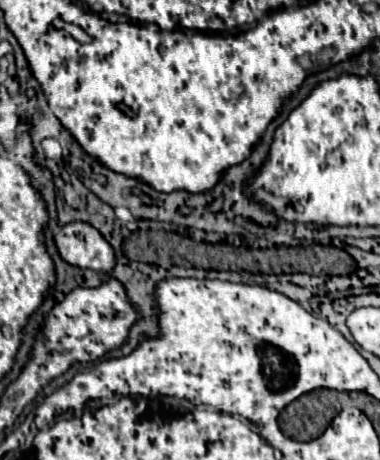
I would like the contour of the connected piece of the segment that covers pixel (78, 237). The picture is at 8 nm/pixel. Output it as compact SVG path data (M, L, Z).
M70 222L54 236L58 254L64 262L96 272L108 272L114 266L114 250L96 228L86 222Z

